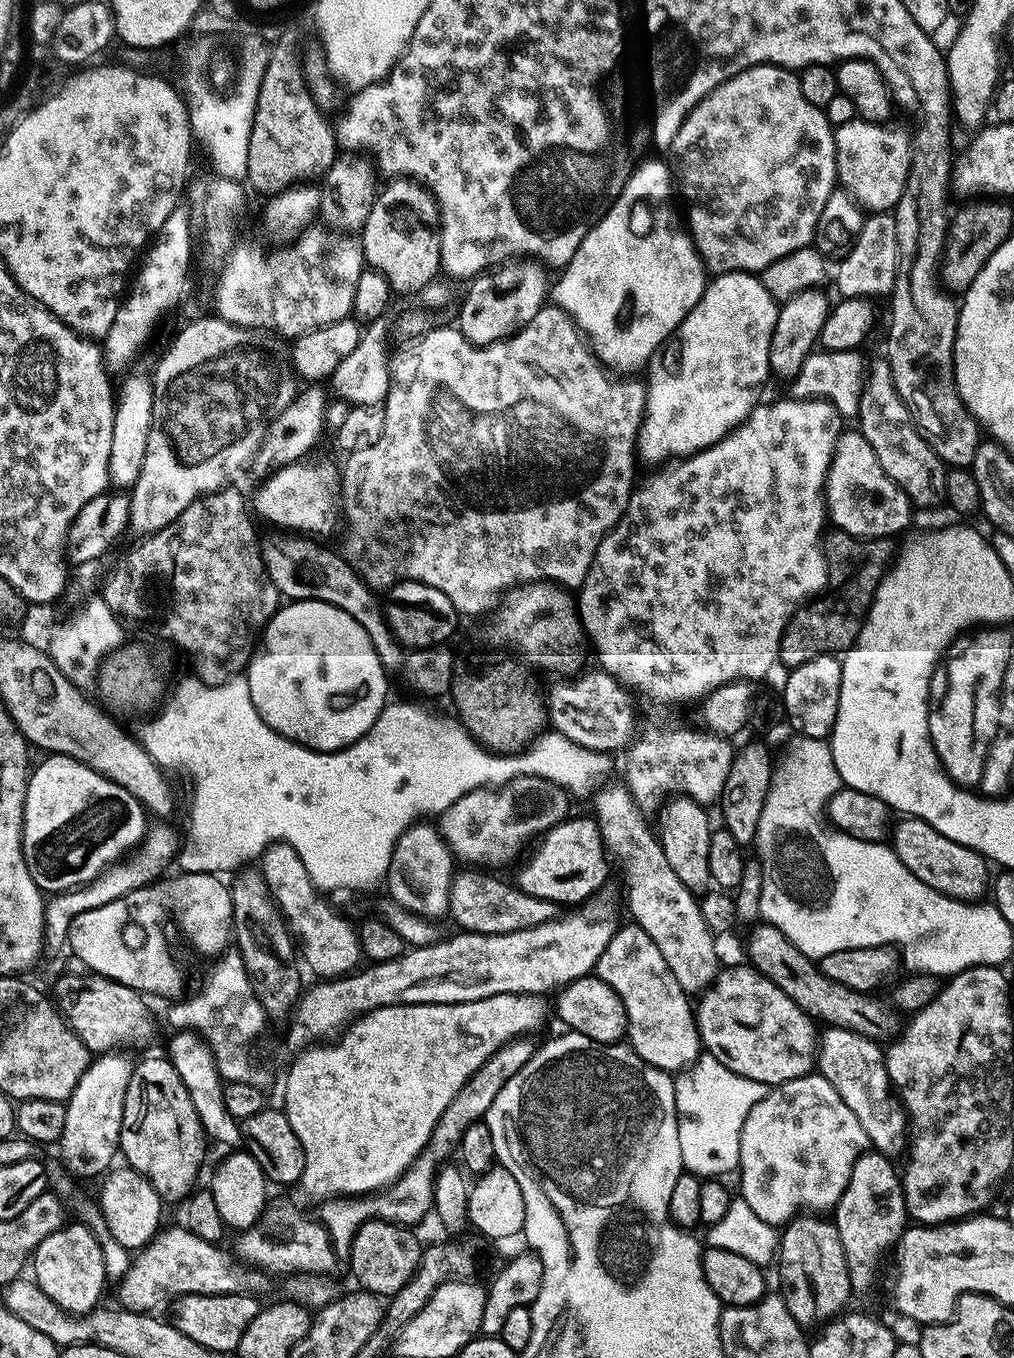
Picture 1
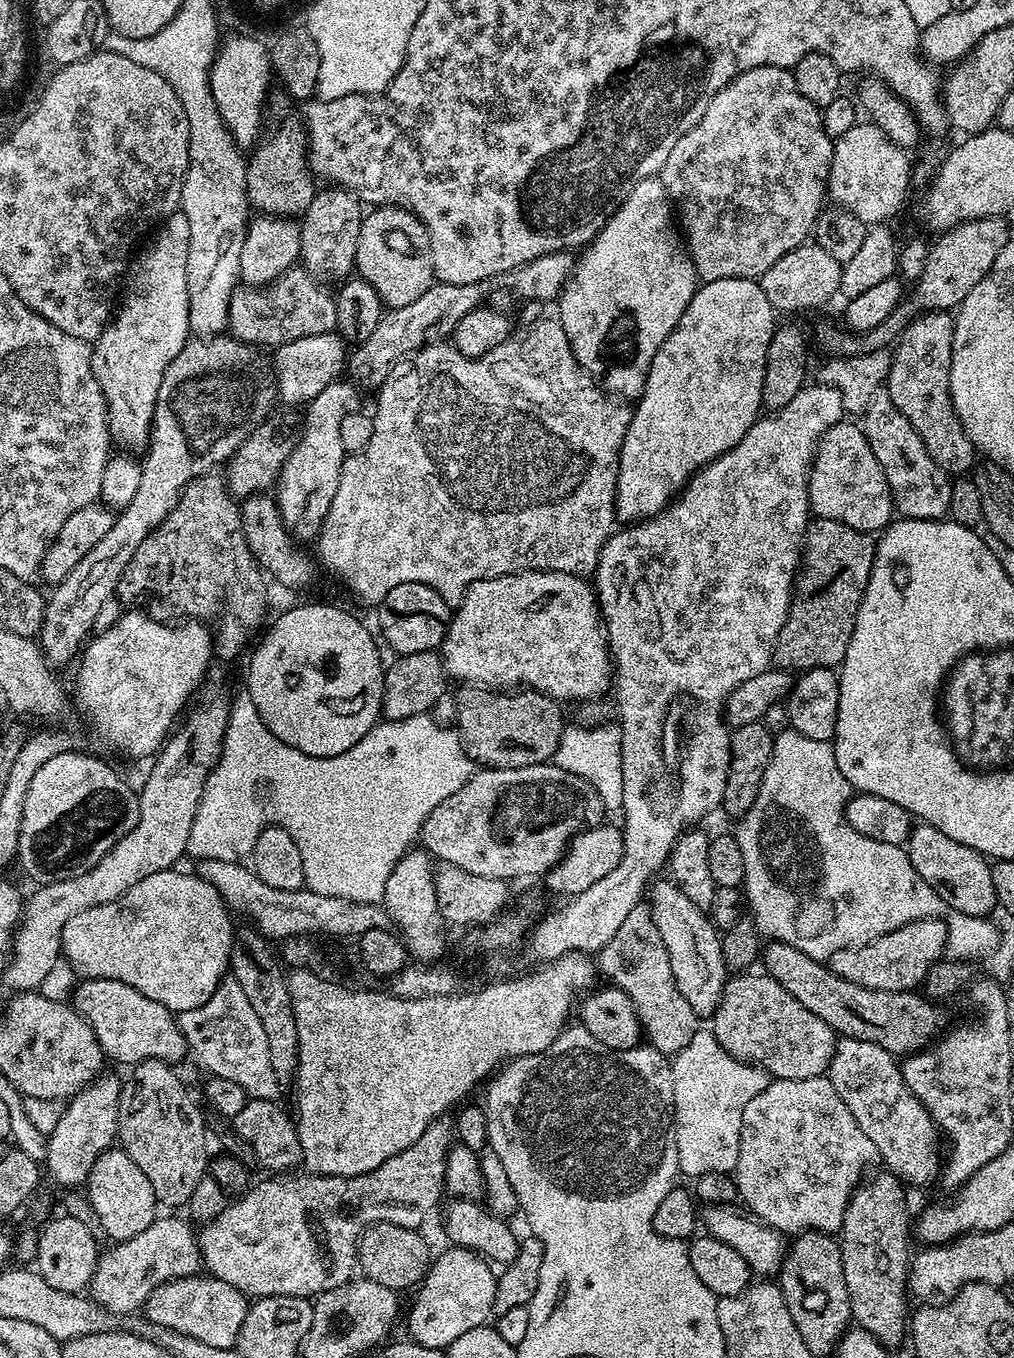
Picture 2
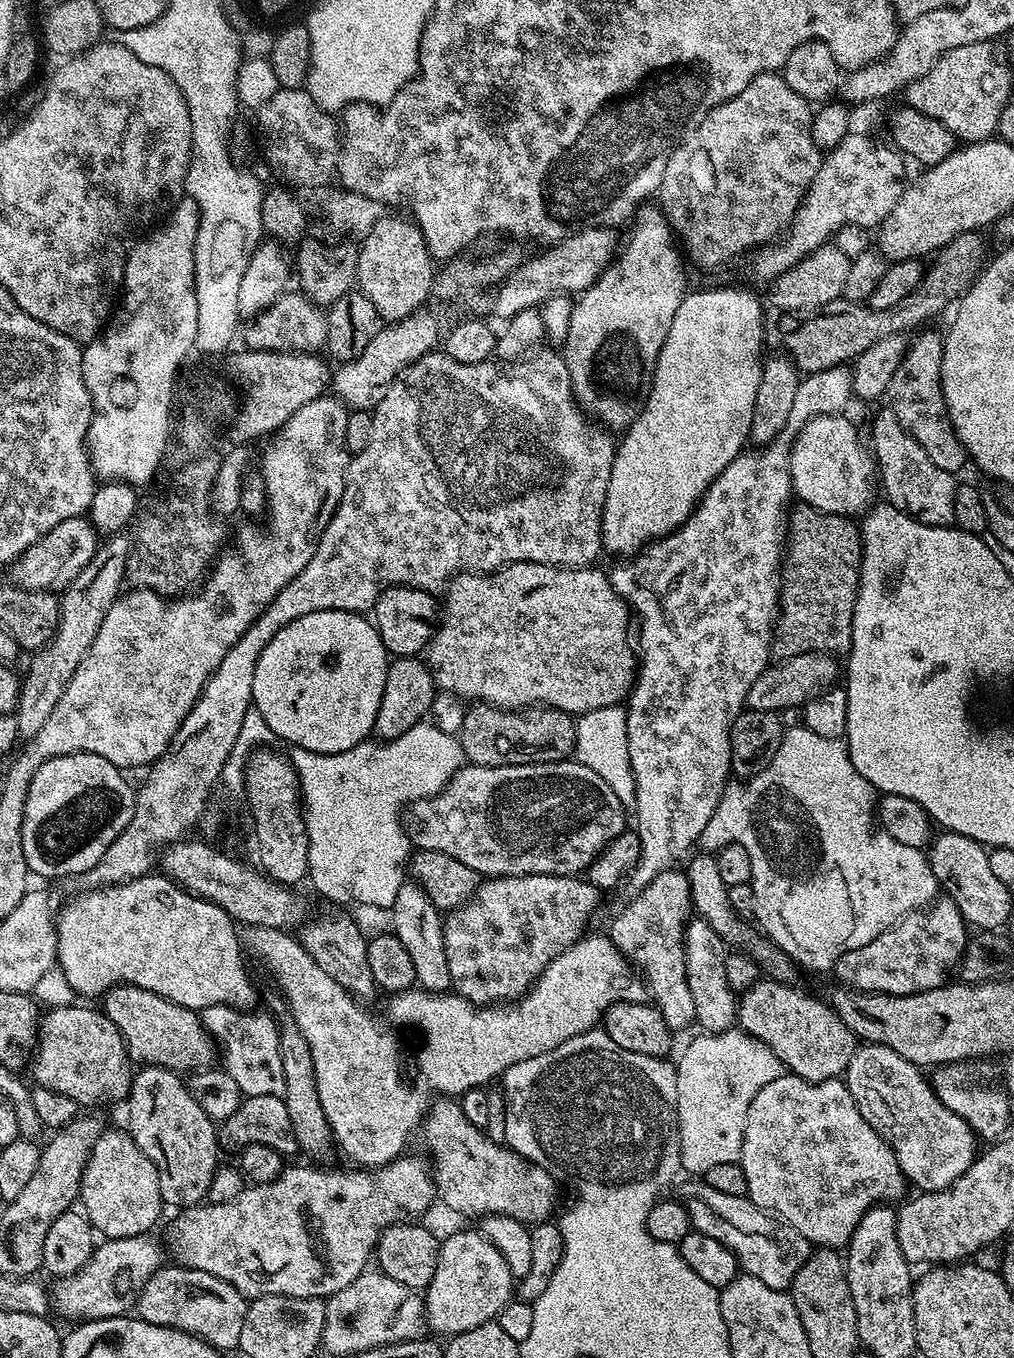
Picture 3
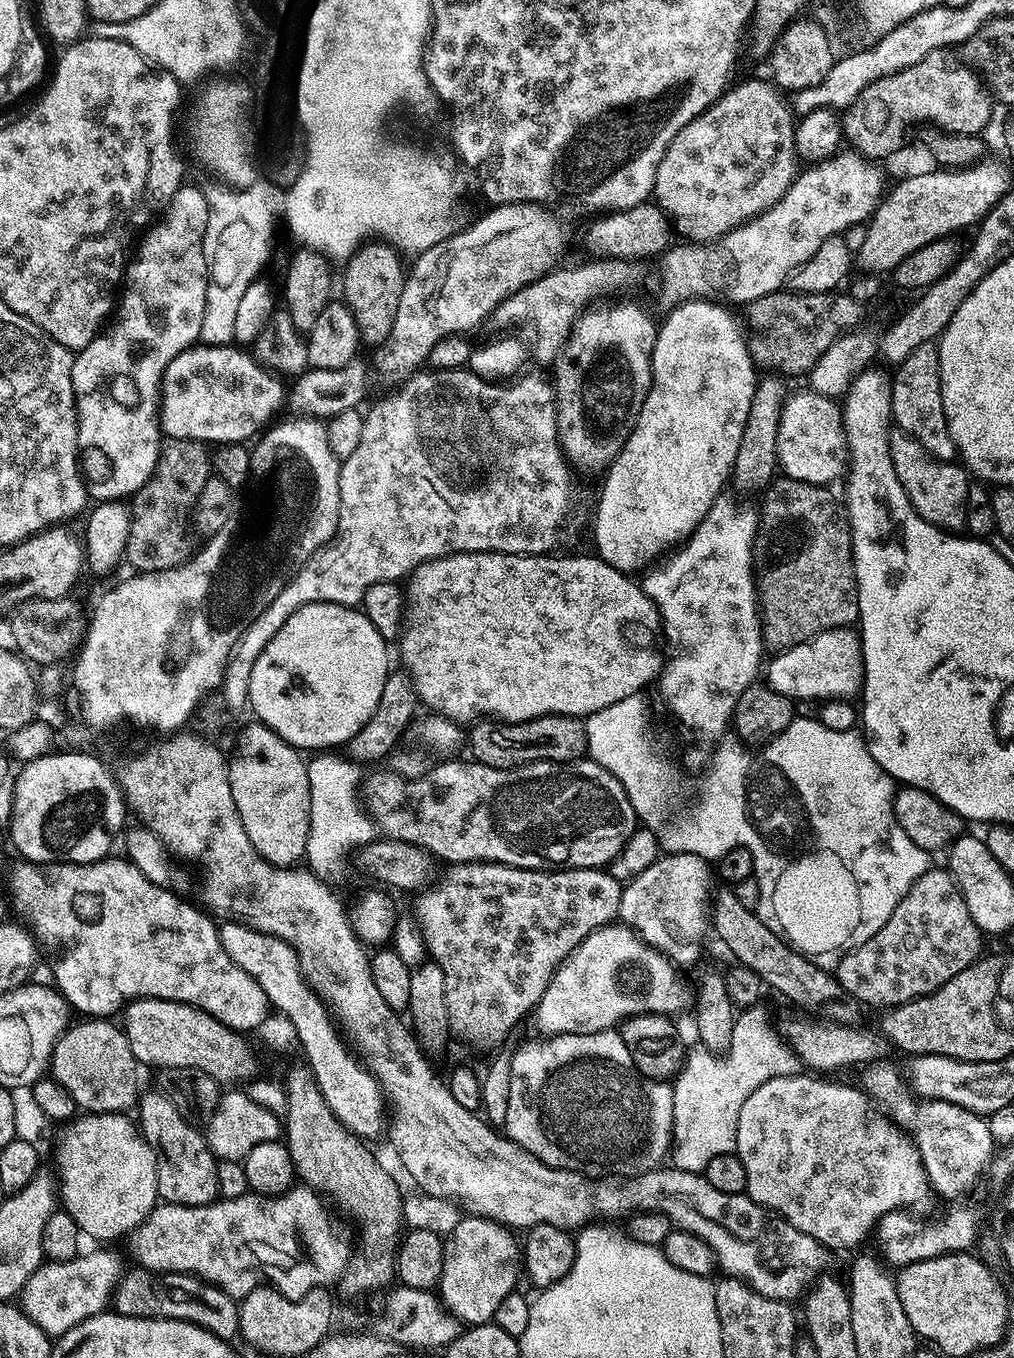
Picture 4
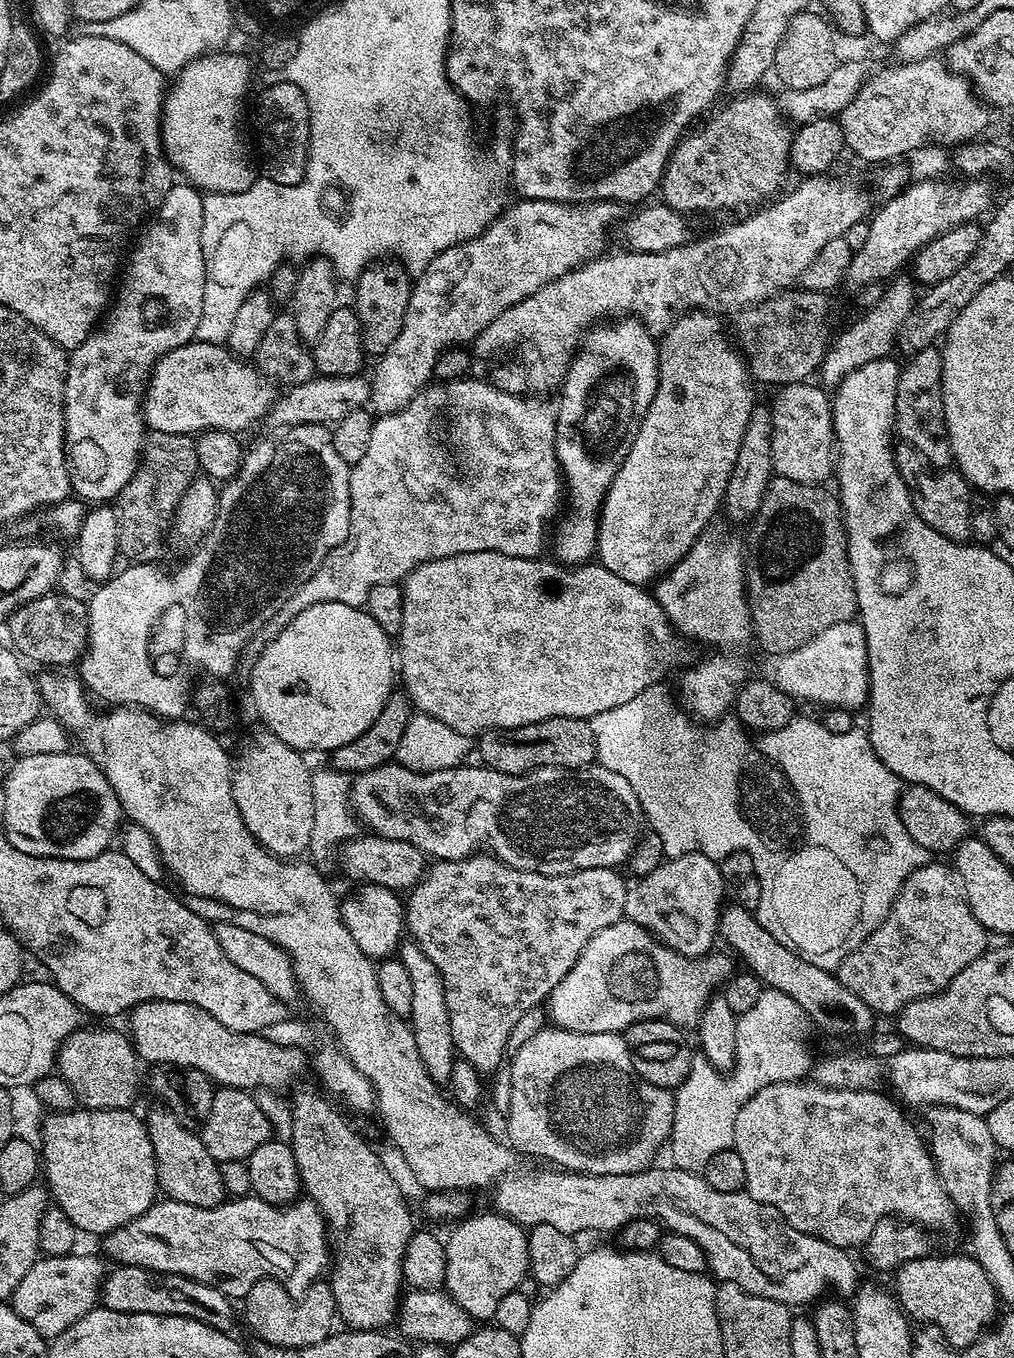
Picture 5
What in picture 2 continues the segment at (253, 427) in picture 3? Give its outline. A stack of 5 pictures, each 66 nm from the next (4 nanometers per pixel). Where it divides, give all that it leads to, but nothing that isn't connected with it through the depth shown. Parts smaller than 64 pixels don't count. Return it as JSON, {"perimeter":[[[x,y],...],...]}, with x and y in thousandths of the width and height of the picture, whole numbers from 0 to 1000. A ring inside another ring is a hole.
{"perimeter":[[[330,244],[310,246],[306,249],[294,249],[290,252],[277,253],[267,260],[266,267],[272,275],[274,292],[284,297],[307,297],[314,290],[333,280],[341,271],[341,253]],[[340,256],[340,259],[339,259]]]}

